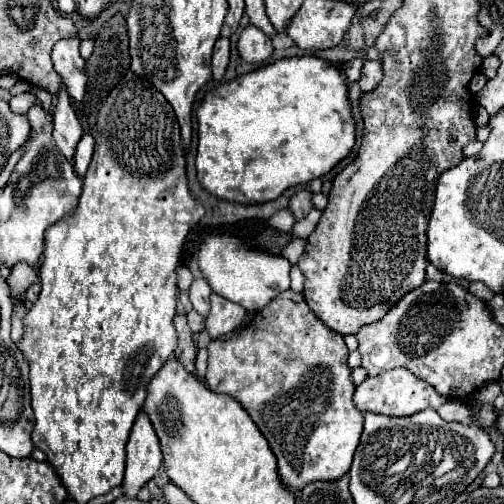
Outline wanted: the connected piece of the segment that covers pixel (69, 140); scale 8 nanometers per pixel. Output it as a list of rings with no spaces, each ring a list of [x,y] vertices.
[[[62,86],[58,92],[58,104],[52,116],[54,116],[54,142],[58,150],[66,156],[66,160],[74,166],[74,150],[78,140],[82,138],[82,126],[74,114],[66,86]]]

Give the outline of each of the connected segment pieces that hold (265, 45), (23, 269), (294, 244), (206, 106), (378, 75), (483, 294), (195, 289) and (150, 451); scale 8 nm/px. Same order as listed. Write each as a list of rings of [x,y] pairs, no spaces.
[[[248,26],[238,40],[238,52],[246,62],[264,62],[272,56],[272,40],[256,26]]]
[[[18,264],[18,266],[12,266],[10,268],[10,274],[6,278],[8,286],[10,286],[10,292],[12,292],[12,298],[18,302],[18,304],[24,304],[24,294],[26,290],[38,280],[38,266],[26,266],[26,264]]]
[[[294,238],[294,240],[290,240],[290,242],[286,244],[286,248],[282,250],[282,256],[284,256],[290,264],[296,264],[298,258],[302,256],[304,248],[306,248],[306,240],[302,240],[302,238]]]
[[[316,56],[276,60],[222,84],[206,94],[196,116],[198,180],[210,194],[240,204],[274,200],[292,186],[308,184],[314,178],[328,174],[356,144],[356,120],[352,116],[346,74],[342,68]]]
[[[364,60],[362,78],[360,78],[360,88],[362,88],[362,92],[376,90],[380,80],[382,80],[382,64],[376,62],[376,60]]]
[[[472,282],[472,284],[468,286],[468,292],[470,292],[470,294],[474,294],[476,298],[480,298],[480,300],[488,300],[488,298],[492,298],[492,296],[494,296],[494,292],[492,292],[492,290],[488,290],[482,282]]]
[[[200,278],[200,280],[194,280],[192,286],[190,286],[190,300],[192,300],[192,306],[198,314],[202,314],[206,318],[206,314],[210,312],[210,284]]]
[[[138,414],[126,446],[126,472],[122,480],[124,498],[136,498],[140,488],[152,480],[162,464],[160,442],[146,414]]]

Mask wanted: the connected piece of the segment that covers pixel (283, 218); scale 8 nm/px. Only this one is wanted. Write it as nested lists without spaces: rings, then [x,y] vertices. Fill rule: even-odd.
[[[280,210],[268,218],[268,226],[278,232],[290,232],[294,226],[294,216],[290,210]]]

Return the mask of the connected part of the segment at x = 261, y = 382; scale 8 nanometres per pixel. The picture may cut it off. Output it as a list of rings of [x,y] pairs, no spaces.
[[[286,290],[262,308],[244,330],[234,332],[230,338],[212,340],[208,354],[208,388],[232,396],[252,416],[278,460],[278,476],[288,490],[300,492],[302,486],[316,480],[338,480],[350,470],[354,450],[360,442],[364,416],[352,402],[356,388],[346,364],[348,348],[340,334],[316,318],[302,294]]]

